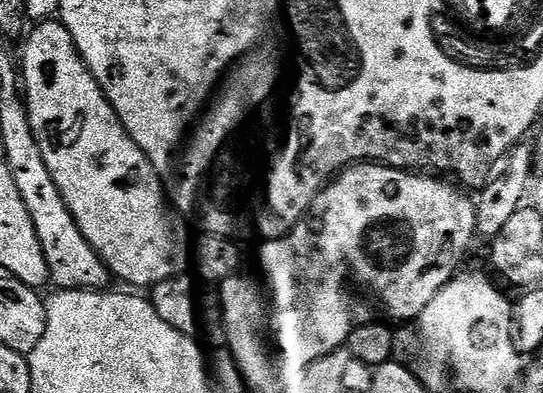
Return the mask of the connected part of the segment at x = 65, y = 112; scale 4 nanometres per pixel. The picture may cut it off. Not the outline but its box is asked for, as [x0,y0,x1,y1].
[18,18,190,289]

